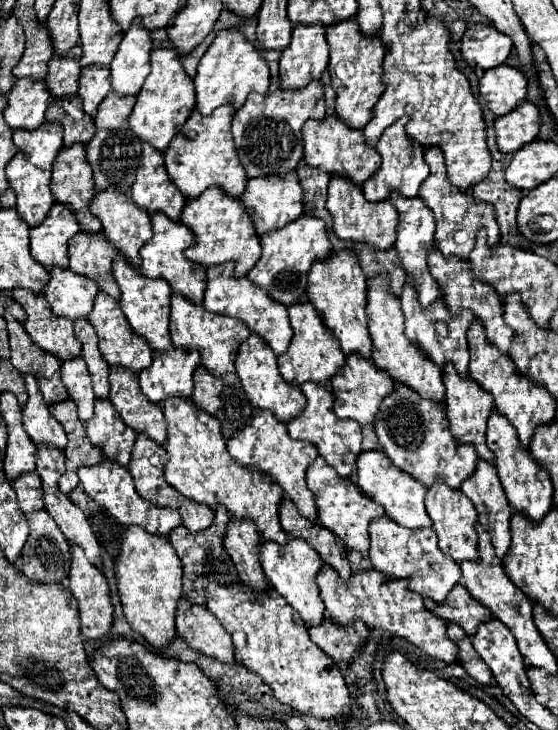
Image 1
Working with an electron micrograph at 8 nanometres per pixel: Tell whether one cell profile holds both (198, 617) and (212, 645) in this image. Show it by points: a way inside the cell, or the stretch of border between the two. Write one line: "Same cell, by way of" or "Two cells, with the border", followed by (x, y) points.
Same cell, by way of (198, 632)

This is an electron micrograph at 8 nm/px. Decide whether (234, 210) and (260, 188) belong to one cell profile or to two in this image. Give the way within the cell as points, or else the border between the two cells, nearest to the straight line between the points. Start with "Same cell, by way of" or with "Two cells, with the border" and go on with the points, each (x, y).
Two cells, with the border (240, 198), (260, 238)

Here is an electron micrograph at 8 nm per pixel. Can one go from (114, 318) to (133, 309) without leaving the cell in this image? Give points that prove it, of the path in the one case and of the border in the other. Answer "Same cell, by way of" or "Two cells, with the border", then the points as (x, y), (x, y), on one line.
Two cells, with the border (119, 302), (131, 330), (135, 331), (136, 335), (141, 335), (148, 342), (153, 352)

